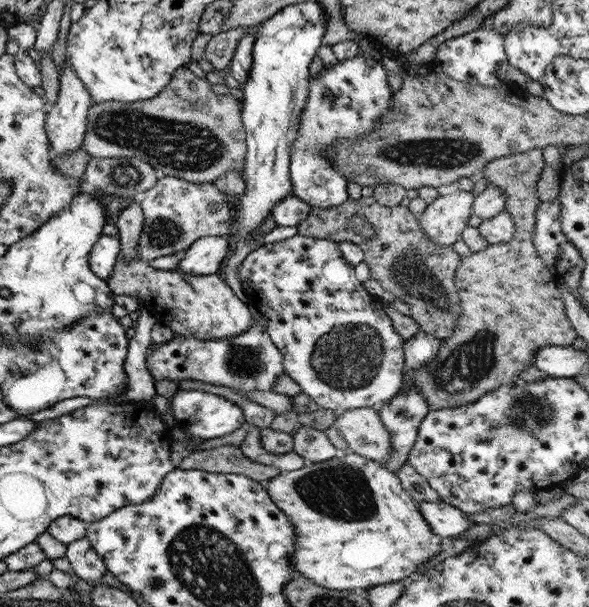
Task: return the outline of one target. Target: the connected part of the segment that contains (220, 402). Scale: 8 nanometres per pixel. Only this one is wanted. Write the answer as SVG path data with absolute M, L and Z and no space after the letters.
M176 390L171 397L171 406L175 425L186 435L203 440L224 437L245 424L243 413L235 403L200 390Z

